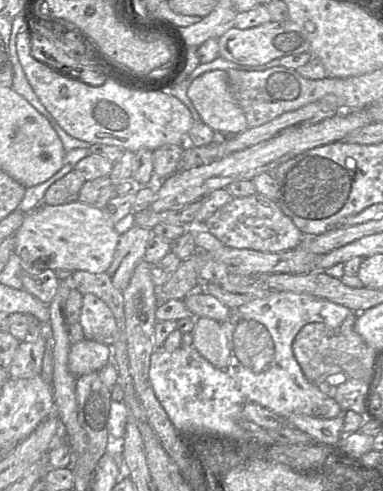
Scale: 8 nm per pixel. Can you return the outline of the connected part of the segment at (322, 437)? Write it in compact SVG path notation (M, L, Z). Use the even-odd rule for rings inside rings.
M344 413L330 418L314 418L303 414L291 414L289 422L300 431L310 435L314 441L321 444L338 445L344 424Z

